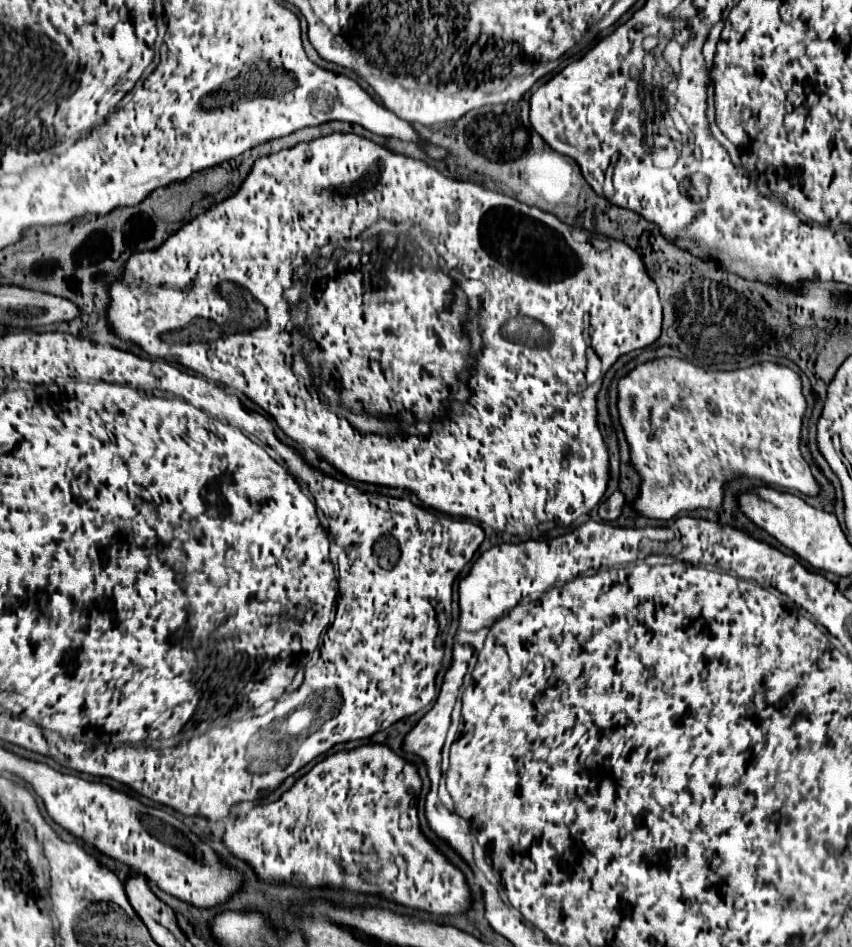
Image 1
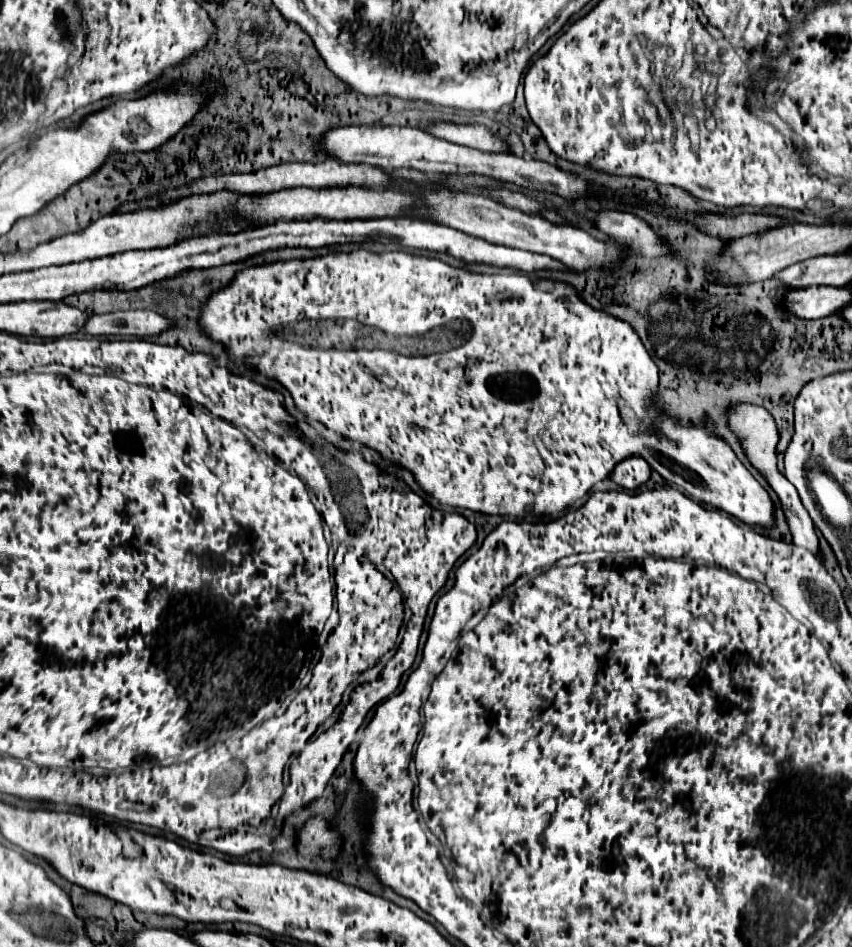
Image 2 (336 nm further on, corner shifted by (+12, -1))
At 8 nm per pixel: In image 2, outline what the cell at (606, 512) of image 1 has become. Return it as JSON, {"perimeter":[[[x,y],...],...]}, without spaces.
{"perimeter":[[[630,456],[616,464],[616,468],[610,474],[610,480],[626,490],[634,490],[634,488],[646,484],[650,480],[650,474],[652,474],[652,470],[644,458]]]}

